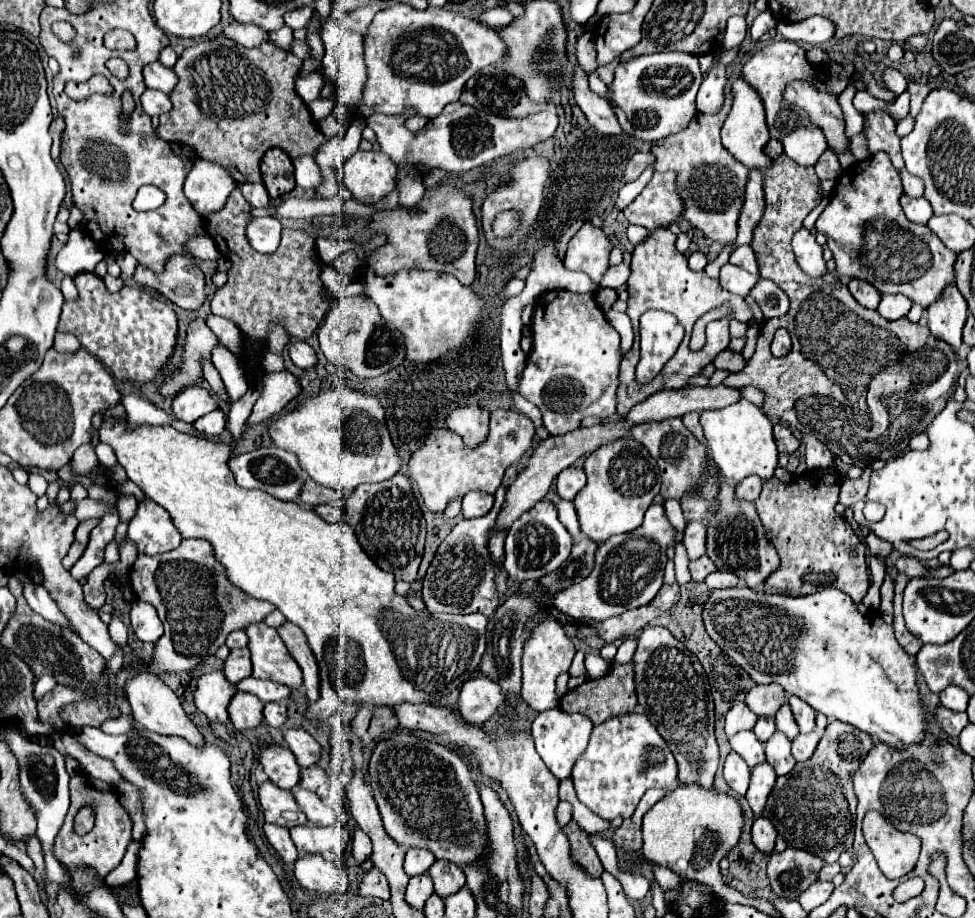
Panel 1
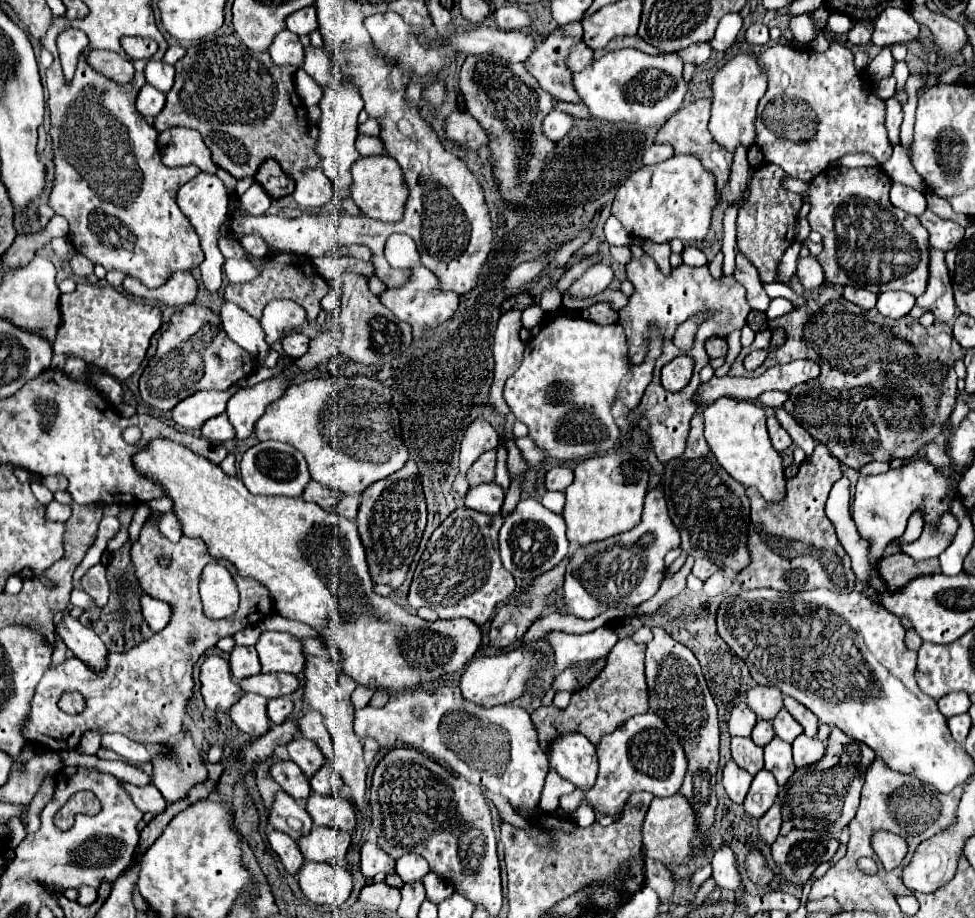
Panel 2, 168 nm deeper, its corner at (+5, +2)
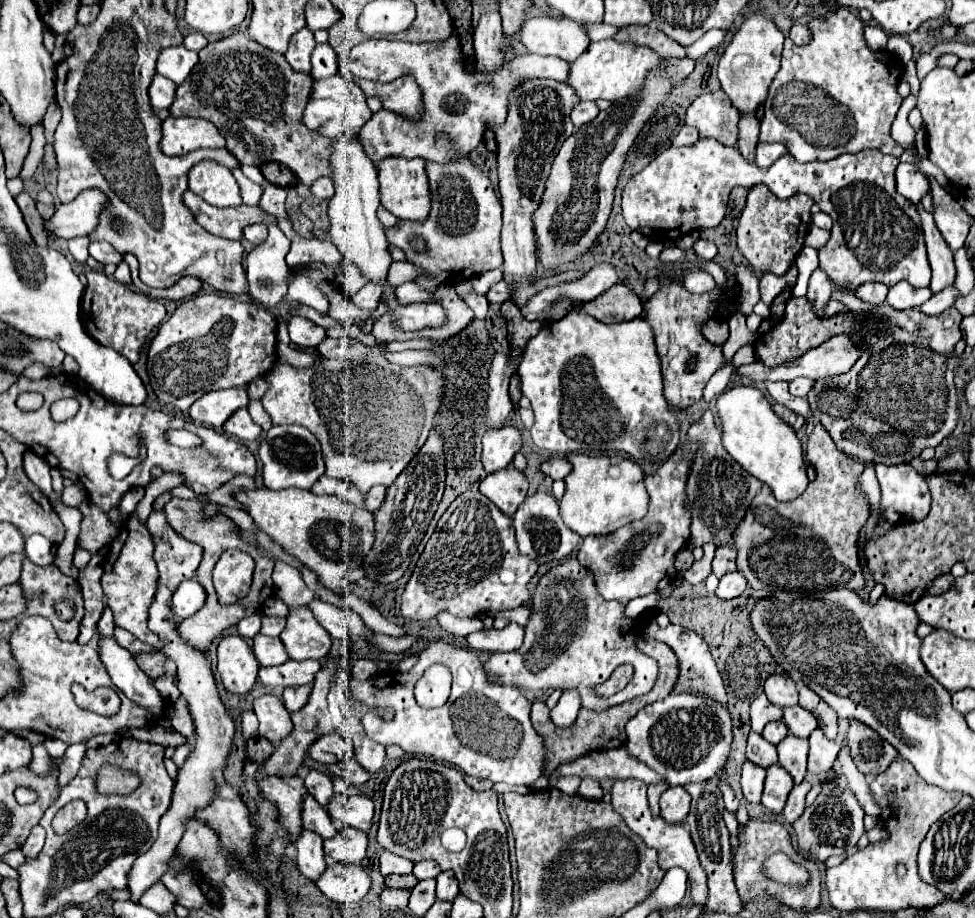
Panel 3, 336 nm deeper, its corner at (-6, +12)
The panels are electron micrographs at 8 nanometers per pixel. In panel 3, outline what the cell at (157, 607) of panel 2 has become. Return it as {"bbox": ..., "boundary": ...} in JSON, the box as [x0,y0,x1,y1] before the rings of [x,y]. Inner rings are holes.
{"bbox":[172,580,206,618],"boundary":[[[196,580],[182,582],[172,596],[172,608],[178,618],[188,618],[188,616],[196,614],[196,610],[200,610],[204,606],[204,602],[206,602],[204,588],[200,584],[196,584]]]}

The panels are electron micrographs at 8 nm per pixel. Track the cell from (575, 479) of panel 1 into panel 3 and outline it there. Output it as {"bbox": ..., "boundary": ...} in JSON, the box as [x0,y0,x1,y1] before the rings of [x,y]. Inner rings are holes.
{"bbox":[540,458,572,480],"boundary":[[[550,458],[550,460],[542,462],[542,466],[540,466],[540,472],[544,476],[550,476],[552,480],[564,480],[570,474],[570,470],[572,470],[572,466],[566,458]]]}

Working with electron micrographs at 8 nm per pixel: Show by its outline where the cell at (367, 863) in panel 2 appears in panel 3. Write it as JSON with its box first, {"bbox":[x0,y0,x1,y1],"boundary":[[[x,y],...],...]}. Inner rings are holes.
{"bbox":[380,852,412,876],"boundary":[[[382,852],[380,856],[380,872],[382,876],[390,876],[390,874],[412,874],[412,862],[406,858],[400,858],[396,854],[390,852]]]}

